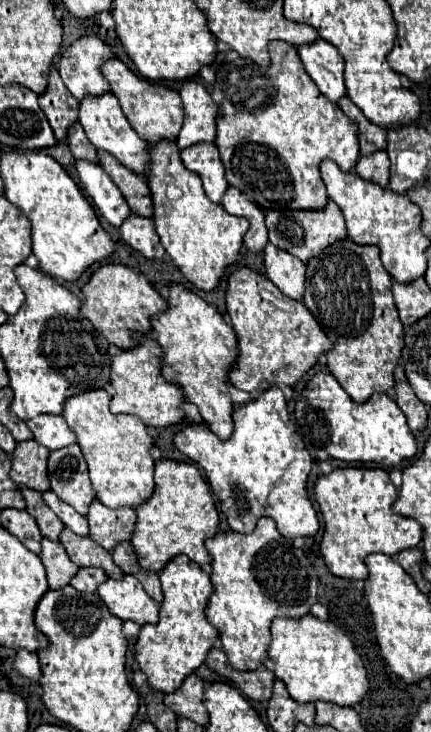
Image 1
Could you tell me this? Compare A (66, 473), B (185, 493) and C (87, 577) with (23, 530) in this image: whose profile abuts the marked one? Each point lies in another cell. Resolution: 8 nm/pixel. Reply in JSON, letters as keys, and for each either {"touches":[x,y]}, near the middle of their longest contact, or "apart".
{"A":"apart","B":"apart","C":"apart"}

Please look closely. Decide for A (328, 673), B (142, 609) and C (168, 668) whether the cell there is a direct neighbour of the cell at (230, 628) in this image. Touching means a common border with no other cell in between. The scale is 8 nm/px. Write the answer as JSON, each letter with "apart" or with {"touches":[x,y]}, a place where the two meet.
{"A":{"touches":[269,633]},"B":"apart","C":{"touches":[206,615]}}

